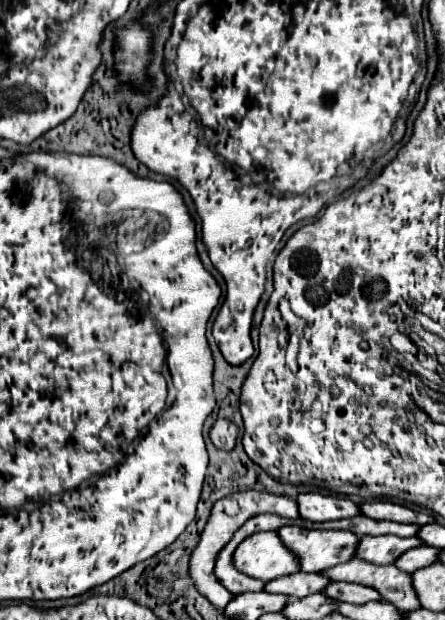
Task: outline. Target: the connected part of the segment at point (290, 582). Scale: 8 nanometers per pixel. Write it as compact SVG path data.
M298 572L298 574L288 574L284 578L276 578L272 582L266 582L264 590L274 592L274 594L284 594L290 598L304 598L304 596L320 592L328 584L330 584L330 580L320 574Z

